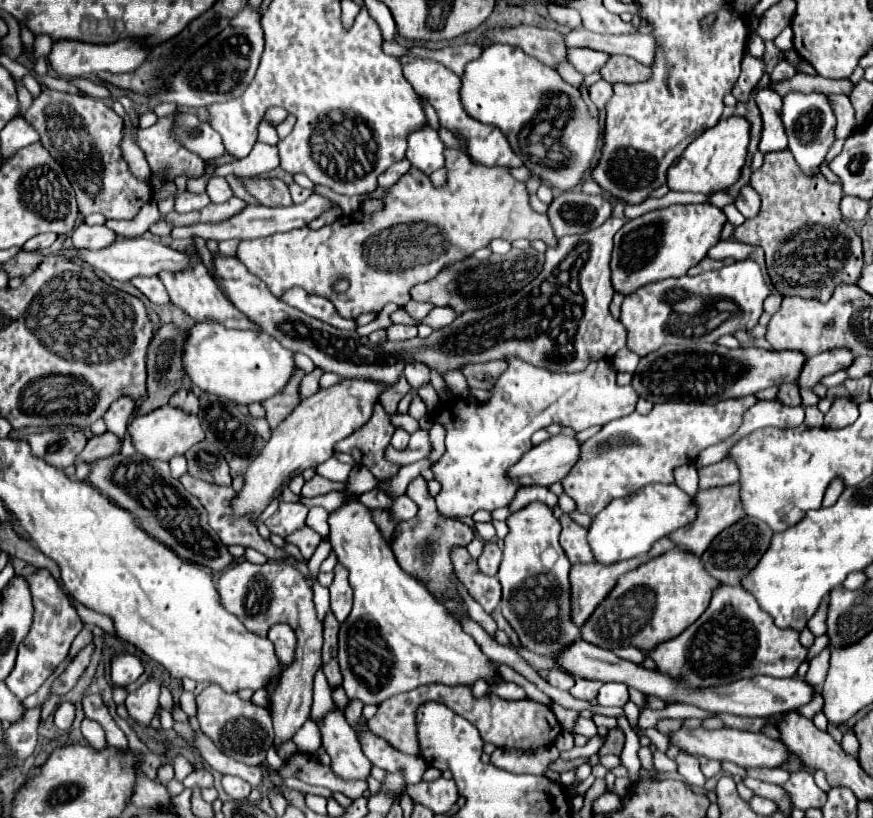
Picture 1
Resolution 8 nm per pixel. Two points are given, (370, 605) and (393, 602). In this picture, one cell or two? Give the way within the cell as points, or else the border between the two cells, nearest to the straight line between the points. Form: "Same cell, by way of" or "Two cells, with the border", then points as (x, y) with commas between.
Same cell, by way of (381, 609)

